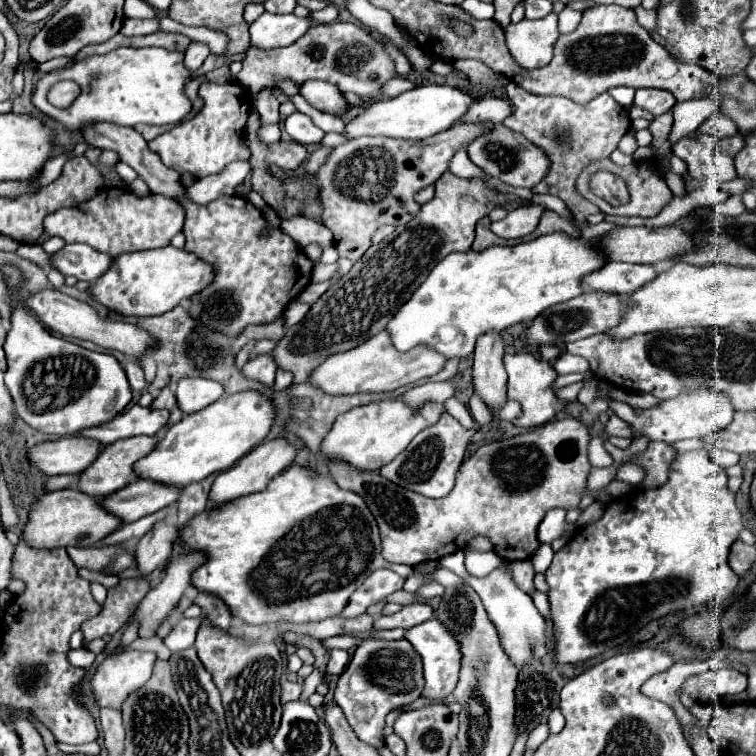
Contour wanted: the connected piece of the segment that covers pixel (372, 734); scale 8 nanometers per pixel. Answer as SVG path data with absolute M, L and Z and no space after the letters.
M367 639L355 649L351 663L341 673L335 687L335 703L343 709L347 723L351 725L357 737L373 745L375 749L381 749L385 745L383 735L385 715L391 709L409 705L417 697L421 697L423 685L425 681L421 657L407 639L399 641Z

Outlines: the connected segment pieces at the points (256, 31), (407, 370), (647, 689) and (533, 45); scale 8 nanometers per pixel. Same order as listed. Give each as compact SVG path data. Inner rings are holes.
M263 13L255 23L251 23L251 43L255 47L271 49L271 47L285 47L297 41L305 31L311 27L309 17L295 17L295 15L271 15Z
M381 331L379 335L371 337L367 343L345 351L331 355L325 363L321 363L313 375L311 381L327 391L329 395L353 395L353 393L381 393L381 391L393 391L403 385L411 385L419 379L431 377L443 369L447 363L445 355L439 355L431 347L413 347L411 351L397 351L391 343L391 337L387 331Z
M707 659L707 661L677 661L675 665L669 667L669 671L663 671L661 675L653 675L651 679L647 679L641 687L641 691L651 697L651 699L659 699L667 705L673 707L675 715L679 717L679 721L683 725L691 725L693 721L697 721L679 701L677 689L695 673L703 673L709 669L719 669L719 667L729 667L719 659Z
M549 13L543 19L509 23L503 31L507 47L513 51L513 57L521 67L537 69L553 59L553 37L559 37L555 13Z

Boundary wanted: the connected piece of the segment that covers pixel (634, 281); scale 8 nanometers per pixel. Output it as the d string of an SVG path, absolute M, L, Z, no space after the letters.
M607 263L601 271L589 273L583 279L583 285L593 291L631 295L651 279L659 275L659 267L653 265L633 265L633 263Z

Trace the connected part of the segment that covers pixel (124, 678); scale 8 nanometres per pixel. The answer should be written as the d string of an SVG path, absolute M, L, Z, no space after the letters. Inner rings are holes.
M125 651L115 657L105 657L91 677L95 705L99 709L109 707L121 711L127 695L149 681L155 659L155 653L145 651Z

